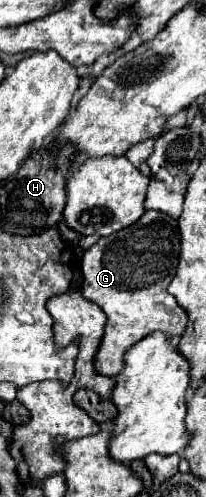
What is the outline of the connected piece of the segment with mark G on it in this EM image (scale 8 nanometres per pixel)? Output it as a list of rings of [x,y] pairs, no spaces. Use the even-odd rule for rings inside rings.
[[[147,211],[135,225],[121,229],[109,237],[101,237],[81,257],[85,281],[81,295],[99,305],[107,315],[107,325],[99,353],[95,355],[95,371],[115,377],[123,369],[125,351],[143,337],[161,331],[167,339],[181,337],[187,327],[187,313],[173,295],[167,293],[179,261],[179,231],[175,219],[159,211]],[[131,279],[131,283],[129,283]]]

